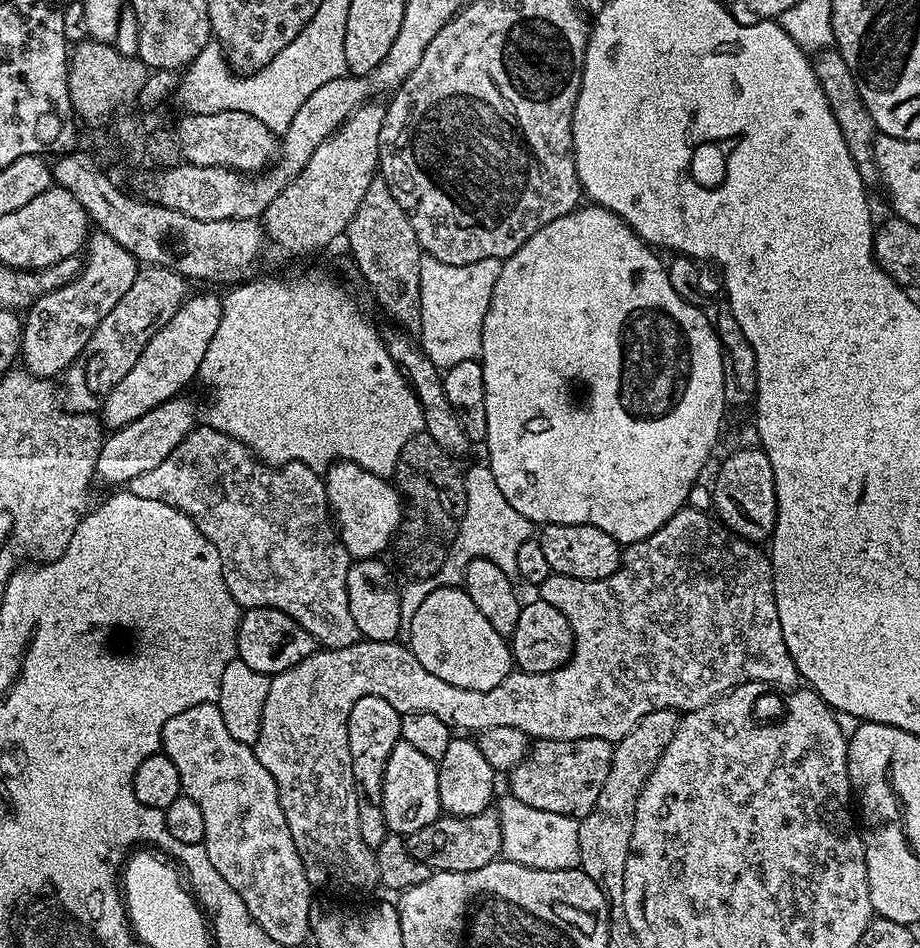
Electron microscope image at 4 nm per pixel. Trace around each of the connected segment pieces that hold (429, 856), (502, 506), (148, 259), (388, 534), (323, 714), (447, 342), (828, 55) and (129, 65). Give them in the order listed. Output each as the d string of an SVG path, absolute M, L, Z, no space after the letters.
M489 810L477 816L450 816L441 814L430 826L414 830L414 834L404 837L406 846L418 862L422 862L433 872L469 872L482 870L501 855L502 830L500 817Z
M480 462L472 469L467 469L464 472L464 485L466 486L466 514L462 518L450 554L433 576L413 579L408 582L412 584L403 585L400 588L401 633L406 634L410 630L410 622L418 606L422 606L422 598L426 598L426 594L436 592L439 588L459 585L464 579L464 572L471 560L489 560L498 565L503 572L515 573L518 546L522 546L522 542L526 542L533 535L532 521L518 514L518 510L514 510L514 506L506 502L502 490L498 490L498 482L494 482L494 474L487 463Z
M132 194L130 202L124 202L124 208L108 208L107 233L141 265L169 268L189 281L233 279L236 282L243 279L244 269L251 266L260 252L260 243L263 245L266 240L265 233L256 220L199 220L161 204L145 202Z
M337 462L327 469L326 494L330 515L340 541L353 561L379 557L389 551L402 523L402 497L385 477L370 474L362 466Z
M685 506L679 508L675 514L666 521L650 538L642 538L638 542L627 545L622 552L622 563L610 578L601 580L583 580L582 578L570 578L569 576L550 575L538 586L539 599L550 602L550 606L558 606L562 614L572 626L574 643L572 645L572 657L567 664L563 664L558 670L553 672L522 672L513 670L494 690L462 690L462 686L450 686L450 682L442 682L442 678L437 678L418 662L418 658L413 654L411 647L405 646L400 642L391 640L365 640L352 644L348 648L324 648L312 653L311 656L302 658L294 666L276 673L270 679L270 690L266 694L266 706L262 712L262 722L260 723L260 736L254 745L258 762L270 770L274 782L278 786L278 794L282 802L282 808L288 819L290 834L294 838L294 846L300 851L300 857L304 859L304 869L306 878L312 884L313 889L320 888L349 888L352 892L368 892L372 887L380 884L378 874L378 862L376 853L373 849L362 842L362 830L358 830L358 798L356 797L356 783L352 773L352 759L350 758L350 746L348 745L348 719L350 710L358 698L367 696L377 696L386 698L394 710L401 714L434 714L434 718L442 718L453 729L465 728L465 733L478 734L490 726L514 726L522 730L529 738L539 738L541 740L574 740L598 738L615 742L630 734L634 726L646 714L654 710L666 710L671 708L677 713L692 712L695 708L706 706L715 696L721 696L723 692L728 692L732 688L737 688L740 684L759 684L767 686L773 684L776 688L792 690L801 683L800 671L794 664L794 658L790 658L790 650L786 646L786 638L782 638L782 622L778 622L778 606L774 602L774 578L772 577L772 562L767 555L759 552L755 543L741 540L735 532L729 532L719 519L713 518L703 508L695 506Z
M421 255L419 288L422 294L422 330L418 336L421 348L437 368L446 370L458 362L479 357L482 326L502 264L503 260L484 258L466 266L452 266L436 256Z
M824 50L815 57L816 77L822 86L822 94L826 94L826 102L830 102L830 110L842 130L842 138L846 138L846 146L850 150L850 158L858 166L858 174L865 182L876 182L880 179L880 171L874 158L874 142L878 135L876 124L870 118L870 110L866 110L866 102L862 102L862 94L856 85L850 66L835 50Z
M84 38L84 41L77 48L75 45L71 49L68 62L68 94L72 108L81 121L97 119L99 115L103 115L103 112L109 109L110 105L120 103L120 100L133 94L138 95L149 73L150 70L139 58L118 54L118 50L112 44L101 44L99 40Z

